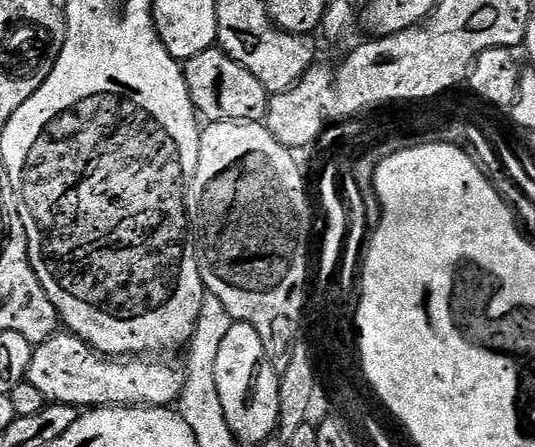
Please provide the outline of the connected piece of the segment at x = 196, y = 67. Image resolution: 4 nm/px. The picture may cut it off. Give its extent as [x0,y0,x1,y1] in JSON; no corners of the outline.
[183,46,269,124]

